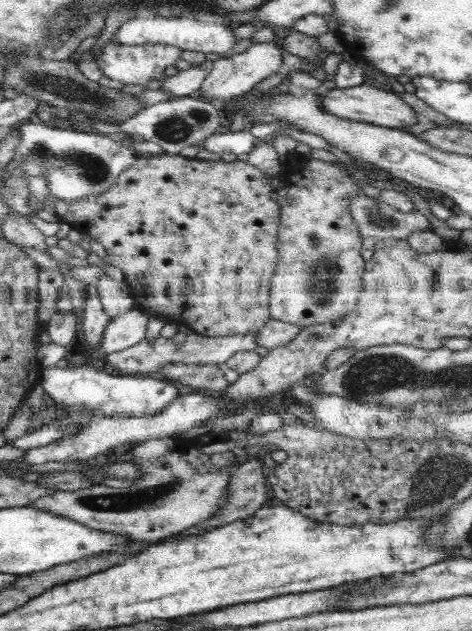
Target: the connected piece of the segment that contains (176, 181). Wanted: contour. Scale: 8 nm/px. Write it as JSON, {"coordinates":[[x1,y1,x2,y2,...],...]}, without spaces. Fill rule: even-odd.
{"coordinates":[[165,154,151,159,138,158,133,167,125,169,115,185,101,193,101,195,89,195,77,201,61,201,49,195,47,203,41,210,47,210,58,217,58,221,69,224,71,229,84,233,89,238,96,239,105,247,108,261,115,268,121,269,124,281,130,289,130,297,133,301,133,309,145,312,149,315,162,316,166,323,174,323,177,327,181,324,189,326,193,333,205,337,227,337,229,335,249,335,257,333,270,317,270,279,278,261,277,241,280,226,280,204,269,196,272,191,270,181,273,177,266,175,259,168,241,161,226,163,219,161,199,161,199,159,185,159,178,154]]}

